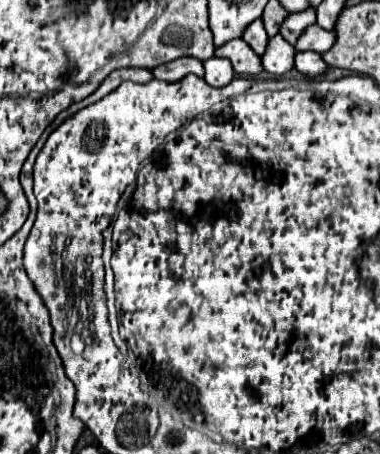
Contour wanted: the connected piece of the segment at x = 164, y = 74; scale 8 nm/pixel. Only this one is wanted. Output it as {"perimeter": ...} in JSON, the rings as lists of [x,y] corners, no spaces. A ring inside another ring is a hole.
{"perimeter":[[[179,58],[167,64],[161,64],[157,68],[151,70],[155,78],[163,80],[163,82],[177,82],[187,74],[195,74],[195,76],[203,76],[203,64],[195,58]]]}

